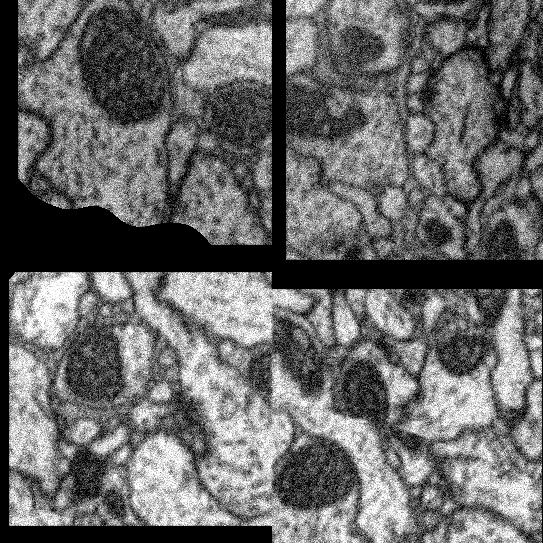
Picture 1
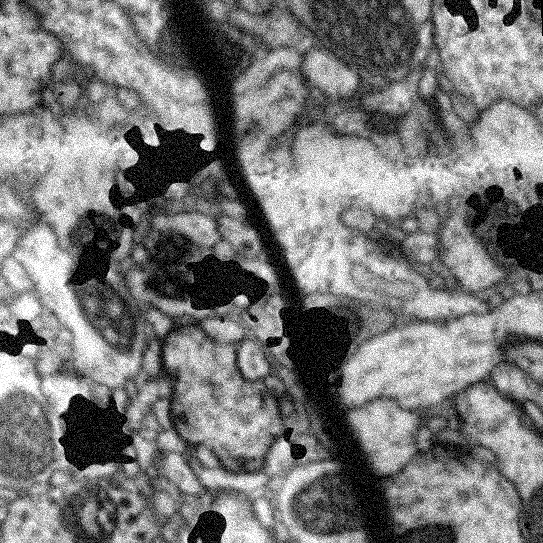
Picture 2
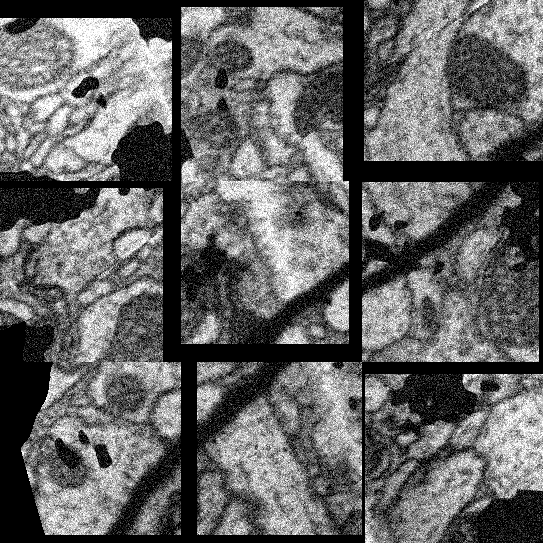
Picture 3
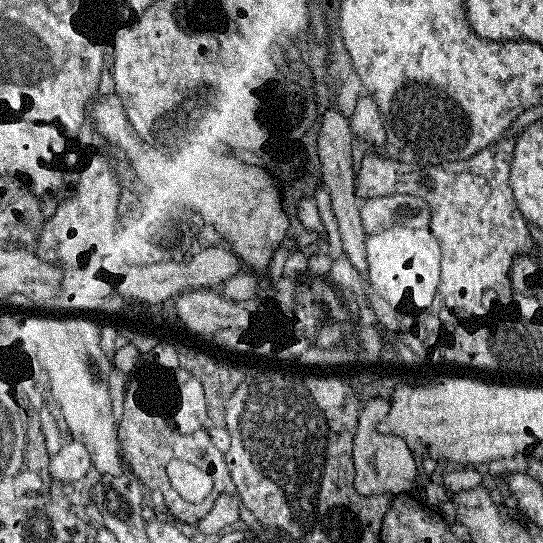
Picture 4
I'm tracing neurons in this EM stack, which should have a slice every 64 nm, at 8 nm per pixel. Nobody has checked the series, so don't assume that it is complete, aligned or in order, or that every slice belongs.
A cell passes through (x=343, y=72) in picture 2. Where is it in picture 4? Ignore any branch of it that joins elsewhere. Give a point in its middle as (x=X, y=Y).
(x=366, y=122)

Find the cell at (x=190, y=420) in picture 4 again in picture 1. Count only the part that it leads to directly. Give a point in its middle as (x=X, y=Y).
(x=419, y=129)

